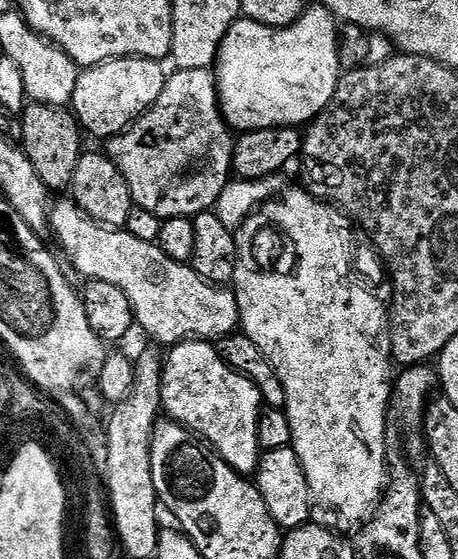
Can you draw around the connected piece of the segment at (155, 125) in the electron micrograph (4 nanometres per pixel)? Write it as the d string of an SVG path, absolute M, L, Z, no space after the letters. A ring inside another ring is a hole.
M207 69L176 70L162 88L162 96L142 115L137 122L122 134L107 143L107 157L118 168L132 193L133 203L161 220L170 218L191 219L197 214L211 211L218 196L230 181L232 168L233 135L220 114L220 103L216 101L216 84ZM200 102L210 102L208 118Z

